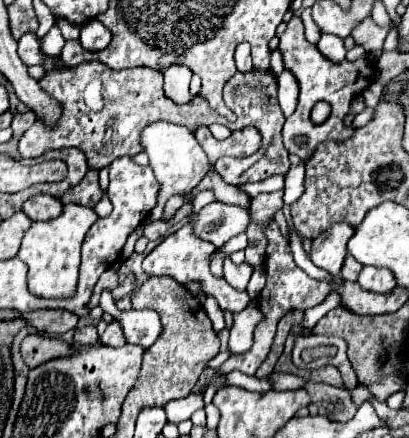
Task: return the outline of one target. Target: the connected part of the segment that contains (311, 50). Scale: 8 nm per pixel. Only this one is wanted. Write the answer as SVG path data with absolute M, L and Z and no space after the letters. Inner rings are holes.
M293 16L289 20L287 30L279 38L279 50L283 52L285 68L295 74L295 78L299 82L299 88L301 88L297 110L291 114L291 118L285 120L285 126L283 126L283 144L285 144L287 152L289 154L297 154L301 160L307 160L307 158L311 158L311 154L315 152L319 142L325 142L325 140L339 142L339 136L341 136L341 142L351 138L351 134L355 134L355 128L353 126L345 126L345 116L351 110L353 98L359 96L363 90L367 90L373 84L373 80L375 80L375 62L369 60L369 54L365 52L355 62L349 62L349 60L331 62L329 58L323 58L319 48L305 38L303 22L301 22L299 16ZM319 100L325 100L325 102L333 104L333 112L327 118L325 126L317 126L309 118L313 104L319 102ZM301 134L307 136L307 148L299 148L293 142L293 136L301 136Z

